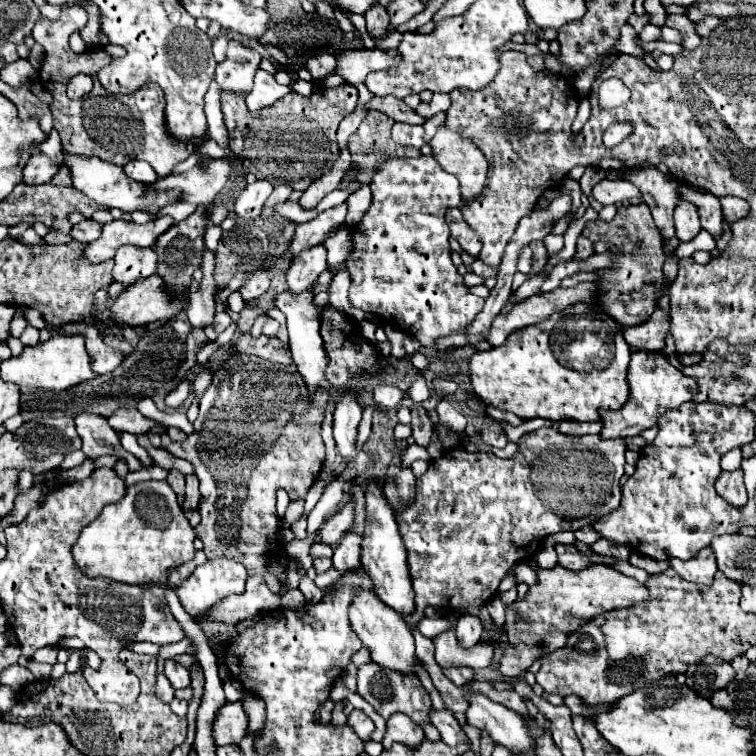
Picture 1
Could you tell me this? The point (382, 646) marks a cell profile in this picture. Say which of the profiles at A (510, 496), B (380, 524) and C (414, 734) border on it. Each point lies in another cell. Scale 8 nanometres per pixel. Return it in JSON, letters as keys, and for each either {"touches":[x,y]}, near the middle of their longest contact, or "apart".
{"A":{"touches":[406,622]},"B":{"touches":[387,605]},"C":"apart"}

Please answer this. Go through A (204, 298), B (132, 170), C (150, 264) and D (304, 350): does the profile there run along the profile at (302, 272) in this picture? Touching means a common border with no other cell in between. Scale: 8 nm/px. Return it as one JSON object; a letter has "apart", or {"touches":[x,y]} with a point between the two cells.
{"A":"apart","B":"apart","C":"apart","D":{"touches":[298,292]}}

